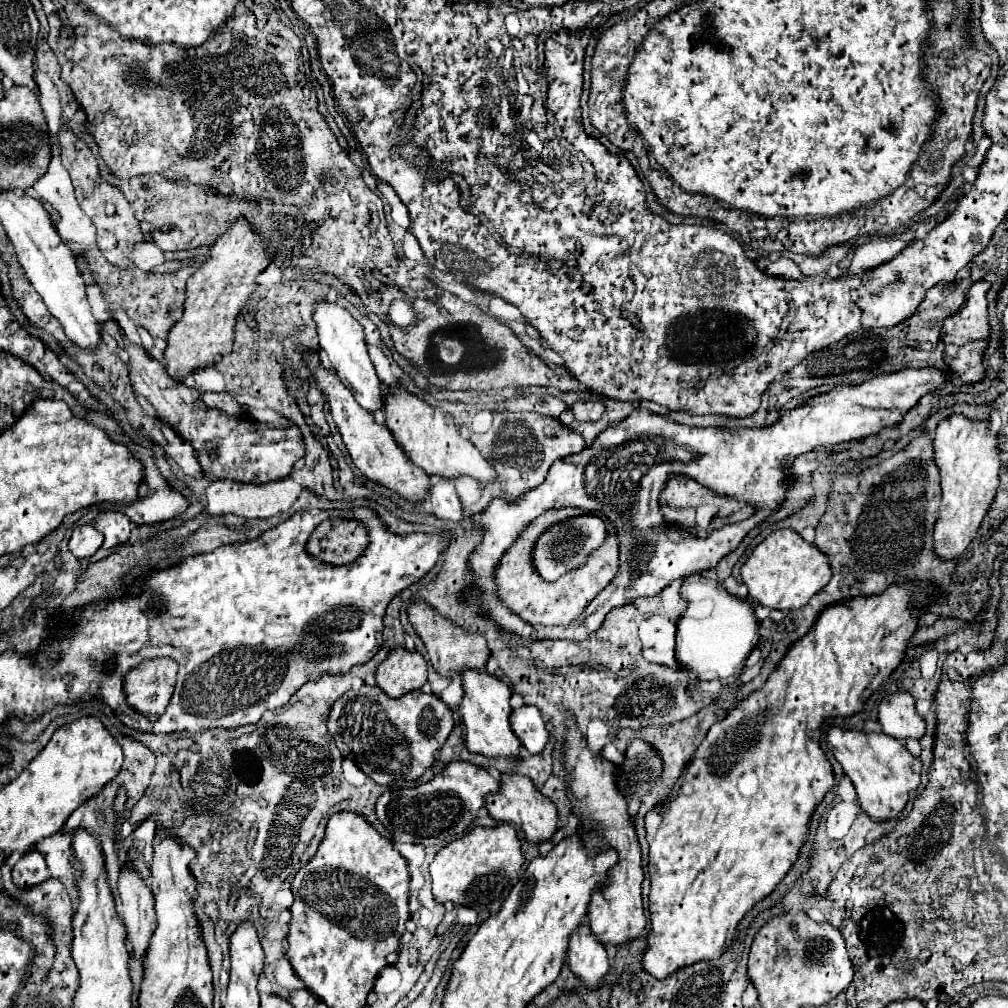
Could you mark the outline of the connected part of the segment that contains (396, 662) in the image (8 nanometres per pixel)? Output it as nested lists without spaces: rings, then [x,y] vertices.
[[[404,646],[392,648],[388,658],[376,668],[378,686],[390,696],[400,698],[412,690],[418,690],[428,680],[428,664],[418,652],[410,652]]]

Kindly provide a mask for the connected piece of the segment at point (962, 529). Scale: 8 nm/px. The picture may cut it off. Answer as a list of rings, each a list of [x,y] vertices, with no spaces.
[[[950,416],[936,428],[934,452],[942,488],[940,516],[934,524],[934,552],[942,560],[952,560],[960,556],[974,540],[980,522],[994,500],[1000,472],[998,434],[992,434],[988,422]]]

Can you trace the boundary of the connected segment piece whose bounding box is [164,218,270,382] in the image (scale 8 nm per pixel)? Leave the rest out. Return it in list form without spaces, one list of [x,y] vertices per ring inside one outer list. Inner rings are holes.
[[[244,218],[236,220],[228,232],[216,240],[210,248],[210,256],[212,258],[188,280],[182,320],[172,326],[168,336],[168,348],[164,352],[166,372],[176,382],[196,368],[208,368],[214,364],[216,356],[224,356],[232,350],[236,316],[242,312],[248,296],[256,290],[256,276],[270,264],[270,258],[264,252],[262,234],[252,230]]]

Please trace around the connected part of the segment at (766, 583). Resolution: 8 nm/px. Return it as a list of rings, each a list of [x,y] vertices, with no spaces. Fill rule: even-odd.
[[[794,530],[772,532],[754,548],[742,566],[742,582],[748,586],[750,600],[774,610],[794,610],[808,604],[808,600],[830,582],[830,578],[832,568],[828,558],[814,544],[804,542]]]

